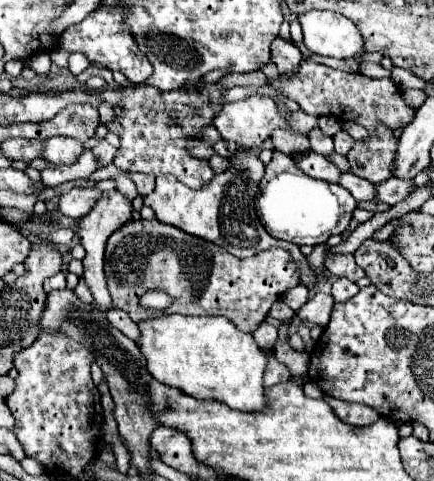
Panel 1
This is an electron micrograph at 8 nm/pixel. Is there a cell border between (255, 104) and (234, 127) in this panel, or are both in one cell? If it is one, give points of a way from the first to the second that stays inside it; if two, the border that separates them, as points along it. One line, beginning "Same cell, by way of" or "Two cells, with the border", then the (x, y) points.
Same cell, by way of (253, 115)

